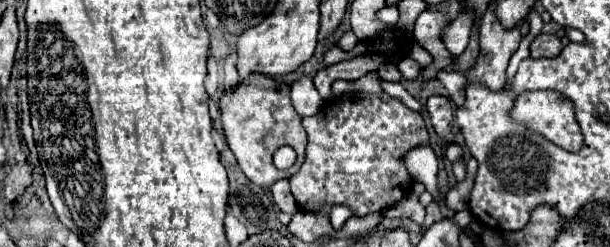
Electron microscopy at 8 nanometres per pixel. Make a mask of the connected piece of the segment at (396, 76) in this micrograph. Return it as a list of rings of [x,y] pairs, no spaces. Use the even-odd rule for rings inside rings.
[[[385,64],[378,69],[379,76],[389,82],[400,82],[401,73],[399,72],[397,65],[395,64]]]

